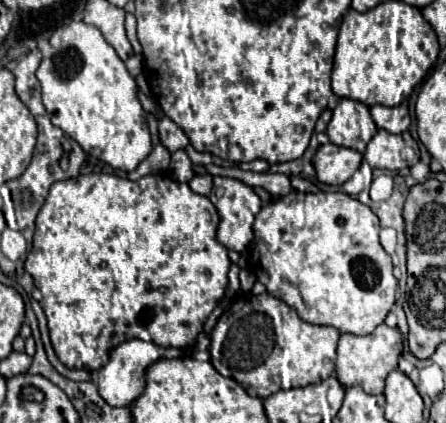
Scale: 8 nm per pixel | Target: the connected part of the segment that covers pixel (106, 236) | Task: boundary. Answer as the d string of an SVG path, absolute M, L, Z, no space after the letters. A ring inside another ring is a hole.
M91 173L91 175L79 175L79 177L71 177L71 179L53 183L49 189L49 195L45 199L45 205L37 215L33 245L25 259L25 271L31 277L35 277L35 287L43 293L41 307L47 315L51 343L53 343L53 349L55 349L59 361L71 369L97 371L99 367L105 365L107 351L129 339L151 341L151 343L157 343L163 347L179 347L179 349L191 347L195 343L195 337L203 331L207 317L223 299L225 289L229 285L227 271L229 271L231 261L227 257L227 247L223 247L215 237L217 223L219 223L219 215L217 215L215 205L207 197L193 193L187 183L177 183L169 175L145 175L137 181L131 181L131 179L119 177L119 175Z

